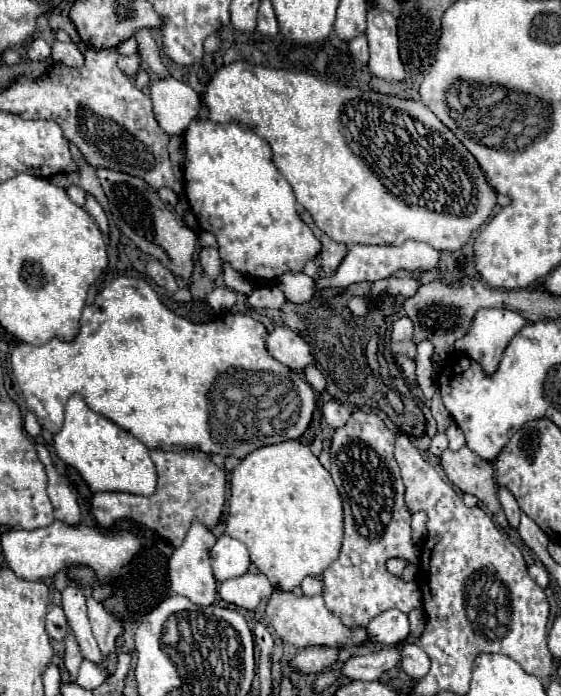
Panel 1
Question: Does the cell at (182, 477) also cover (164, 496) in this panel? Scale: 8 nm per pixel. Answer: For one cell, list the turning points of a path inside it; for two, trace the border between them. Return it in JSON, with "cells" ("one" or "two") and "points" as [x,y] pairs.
{"cells":"one","points":[[176,492]]}

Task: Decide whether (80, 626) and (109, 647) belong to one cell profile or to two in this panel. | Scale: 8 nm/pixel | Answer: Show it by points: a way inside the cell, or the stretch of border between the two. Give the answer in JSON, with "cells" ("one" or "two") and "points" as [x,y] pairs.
{"cells":"two","points":[[86,595],[87,613],[92,627],[92,632],[95,636],[95,639],[97,640],[98,646],[100,647],[102,654],[106,657]]}

